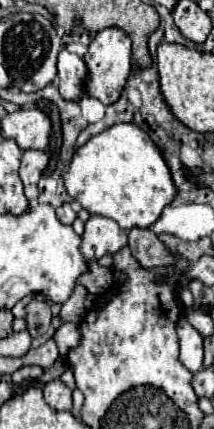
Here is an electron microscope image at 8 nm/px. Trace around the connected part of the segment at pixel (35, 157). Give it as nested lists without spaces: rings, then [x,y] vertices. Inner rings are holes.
[[[25,150],[23,152],[23,160],[21,160],[21,170],[19,176],[23,180],[25,186],[25,196],[29,198],[29,202],[35,202],[39,192],[37,192],[37,182],[41,178],[41,172],[47,168],[47,154],[41,150]]]

